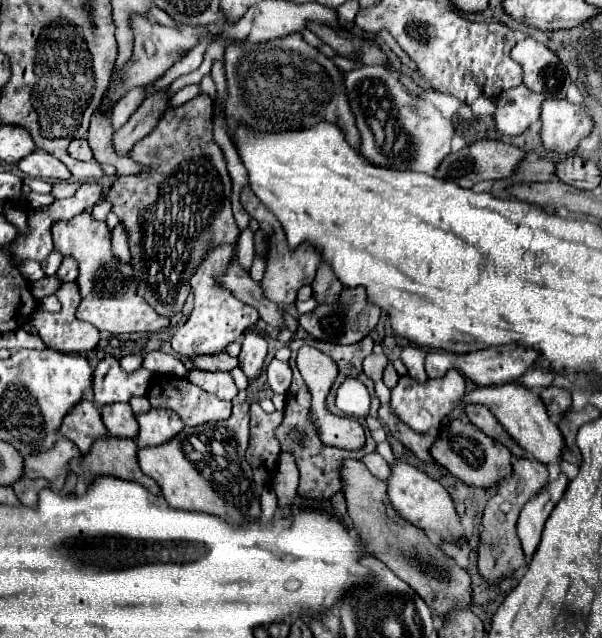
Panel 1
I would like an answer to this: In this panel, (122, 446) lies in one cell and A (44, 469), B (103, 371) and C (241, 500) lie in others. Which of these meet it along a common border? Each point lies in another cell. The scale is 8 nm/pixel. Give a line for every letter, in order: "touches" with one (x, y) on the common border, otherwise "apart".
A: touches (71, 460)
B: apart
C: touches (146, 473)

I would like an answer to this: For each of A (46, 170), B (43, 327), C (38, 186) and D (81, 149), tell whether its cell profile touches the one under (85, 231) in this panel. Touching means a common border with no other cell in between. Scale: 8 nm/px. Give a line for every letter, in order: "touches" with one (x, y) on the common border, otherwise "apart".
A: apart
B: touches (77, 308)
C: apart
D: apart

